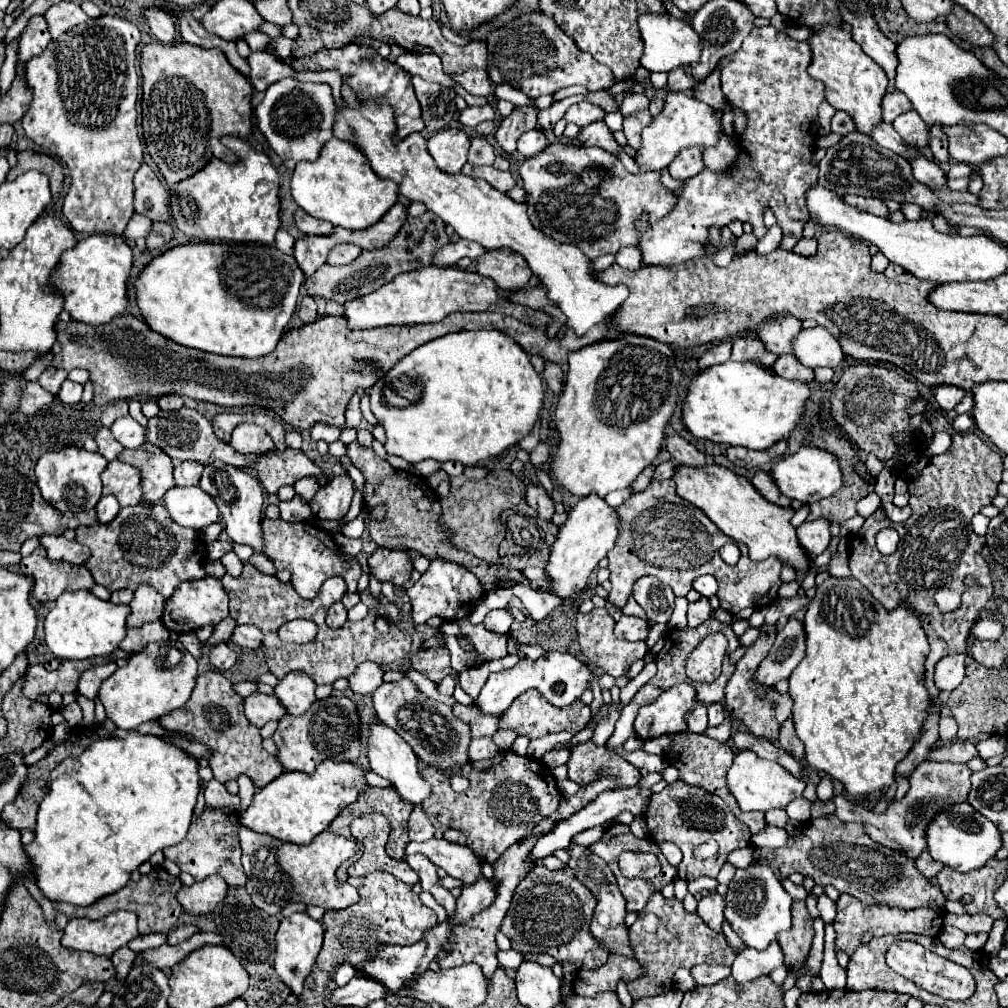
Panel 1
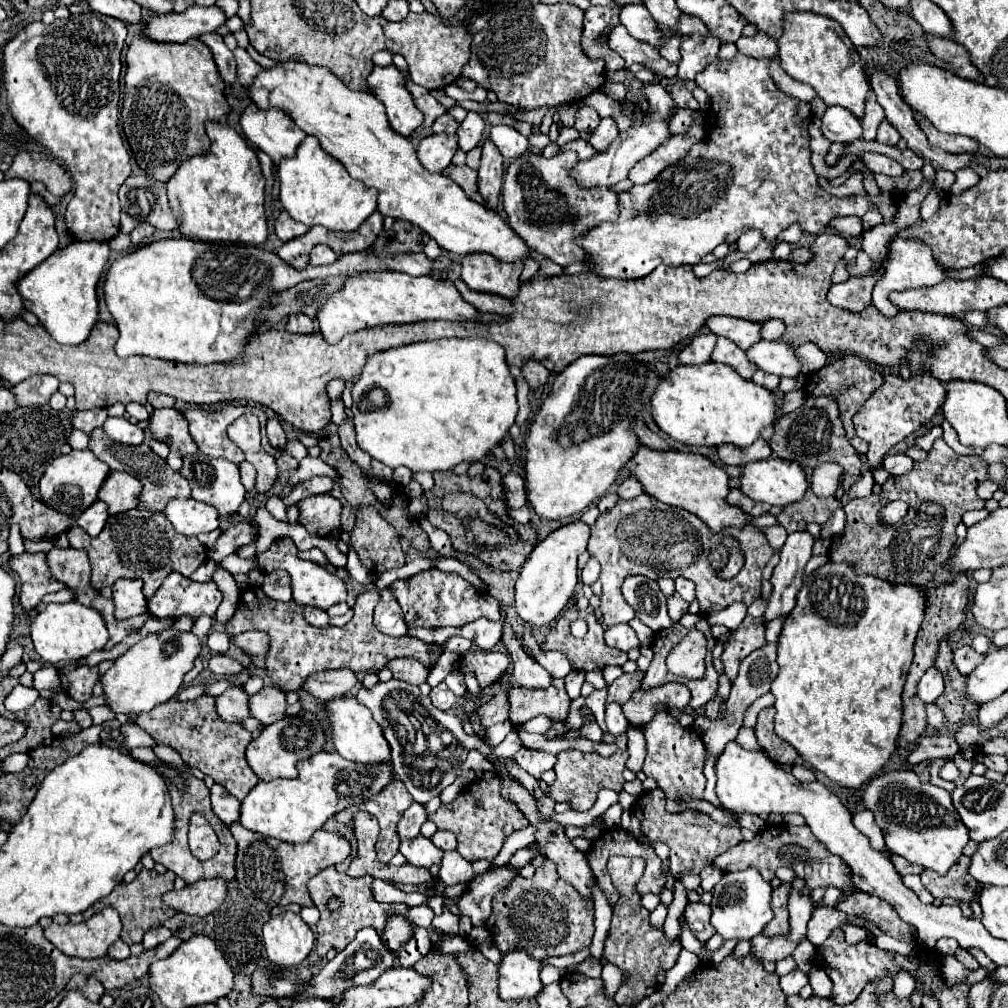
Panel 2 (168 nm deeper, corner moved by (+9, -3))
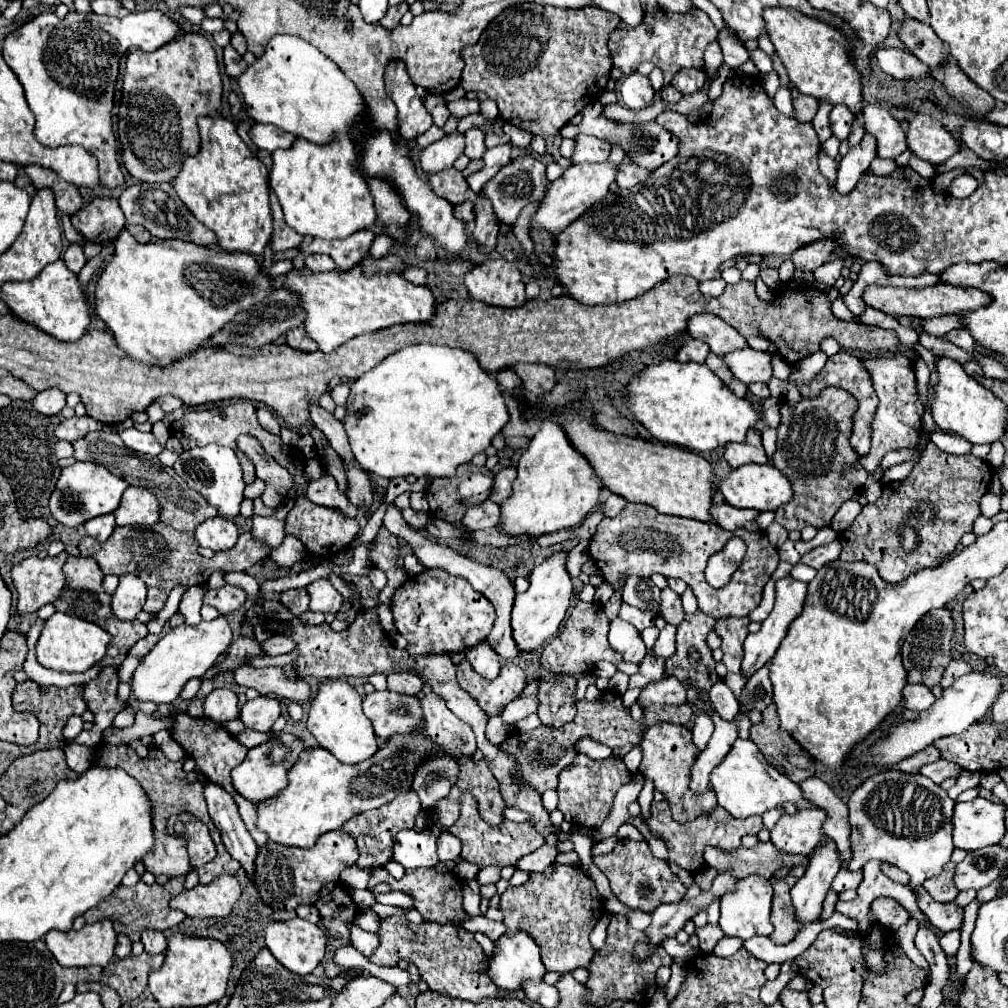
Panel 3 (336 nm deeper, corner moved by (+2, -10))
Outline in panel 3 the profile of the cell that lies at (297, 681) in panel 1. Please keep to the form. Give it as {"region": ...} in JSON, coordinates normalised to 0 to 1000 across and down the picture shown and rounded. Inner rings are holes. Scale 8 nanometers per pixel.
{"region":[[[257,689],[239,701],[239,715],[253,725],[269,725],[271,717],[279,709],[279,697],[271,689]]]}

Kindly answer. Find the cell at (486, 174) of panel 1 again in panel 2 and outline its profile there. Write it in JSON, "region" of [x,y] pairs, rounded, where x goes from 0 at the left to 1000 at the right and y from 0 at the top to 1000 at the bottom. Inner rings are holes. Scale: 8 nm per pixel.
{"region":[[[444,165],[444,167],[440,167],[438,169],[438,173],[444,173],[444,177],[448,179],[448,181],[452,181],[466,196],[474,190],[472,188],[472,169],[468,169],[468,167],[464,167],[464,165]]]}

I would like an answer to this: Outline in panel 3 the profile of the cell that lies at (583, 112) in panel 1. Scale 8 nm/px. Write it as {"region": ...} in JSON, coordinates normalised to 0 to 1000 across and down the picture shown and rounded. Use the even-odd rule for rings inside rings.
{"region":[[[594,100],[590,102],[584,102],[580,108],[578,108],[578,120],[574,124],[568,124],[568,122],[563,122],[559,126],[559,136],[570,136],[570,134],[590,134],[594,138],[600,138],[604,142],[614,142],[618,146],[618,150],[626,156],[628,162],[634,162],[636,166],[640,168],[652,168],[656,166],[660,160],[668,158],[672,154],[672,146],[674,146],[674,136],[656,128],[656,124],[652,122],[618,122],[618,124],[610,124],[606,118],[600,118],[596,114],[598,110],[598,104]]]}

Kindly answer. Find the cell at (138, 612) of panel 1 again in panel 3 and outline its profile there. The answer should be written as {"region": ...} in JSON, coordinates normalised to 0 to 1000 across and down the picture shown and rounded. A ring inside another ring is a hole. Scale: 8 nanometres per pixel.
{"region":[[[120,570],[118,582],[112,588],[112,610],[120,616],[136,614],[138,606],[142,606],[142,598],[146,592],[146,582],[136,570]]]}

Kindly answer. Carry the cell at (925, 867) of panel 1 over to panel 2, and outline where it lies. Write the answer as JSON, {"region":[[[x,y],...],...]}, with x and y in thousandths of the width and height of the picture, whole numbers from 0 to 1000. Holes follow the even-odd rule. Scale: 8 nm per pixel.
{"region":[[[885,847],[885,857],[887,857],[887,861],[889,861],[889,865],[893,867],[893,869],[899,869],[899,867],[915,867],[915,863],[917,861],[911,861],[911,859],[907,859],[907,857],[903,857],[901,853],[895,853],[893,849],[889,849],[889,847]]]}

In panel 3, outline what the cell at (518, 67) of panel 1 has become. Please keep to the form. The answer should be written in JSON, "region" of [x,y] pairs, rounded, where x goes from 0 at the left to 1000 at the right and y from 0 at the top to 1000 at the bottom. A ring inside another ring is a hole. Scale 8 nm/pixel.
{"region":[[[531,3],[505,7],[487,21],[473,45],[457,51],[461,59],[457,86],[483,92],[503,122],[537,134],[543,151],[562,169],[568,162],[555,152],[557,128],[600,92],[608,66],[602,43],[614,23],[612,15],[594,7],[555,9]]]}

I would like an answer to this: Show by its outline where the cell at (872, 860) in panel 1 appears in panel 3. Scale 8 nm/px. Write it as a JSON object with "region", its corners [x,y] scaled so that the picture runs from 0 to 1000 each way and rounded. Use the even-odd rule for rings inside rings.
{"region":[[[761,834],[761,836],[753,836],[749,842],[733,840],[731,844],[715,844],[709,840],[701,840],[697,850],[701,858],[707,860],[711,866],[723,864],[729,870],[741,870],[745,866],[751,866],[763,872],[777,858],[783,862],[791,858],[801,860],[805,846],[803,848],[777,848],[775,844],[767,840],[765,834]]]}

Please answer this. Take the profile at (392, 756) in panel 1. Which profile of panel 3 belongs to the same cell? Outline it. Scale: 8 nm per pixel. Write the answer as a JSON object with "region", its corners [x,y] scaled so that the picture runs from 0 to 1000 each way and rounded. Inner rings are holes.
{"region":[[[324,676],[316,682],[314,689],[309,695],[305,721],[313,729],[316,739],[330,747],[338,757],[358,757],[378,743],[378,737],[366,717],[366,711],[358,703],[356,688],[342,676]]]}

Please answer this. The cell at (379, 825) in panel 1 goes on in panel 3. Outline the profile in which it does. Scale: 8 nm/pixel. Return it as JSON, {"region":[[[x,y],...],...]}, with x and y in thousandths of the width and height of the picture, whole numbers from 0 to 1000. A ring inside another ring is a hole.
{"region":[[[372,860],[368,862],[368,870],[364,876],[364,882],[370,882],[374,876],[384,874],[388,878],[390,884],[402,884],[406,888],[412,890],[412,902],[422,910],[422,914],[432,914],[432,916],[443,916],[443,914],[455,914],[453,904],[459,904],[457,898],[457,872],[453,872],[453,868],[447,866],[434,866],[432,862],[410,862],[406,866],[402,866],[402,870],[398,874],[390,872],[380,860]]]}

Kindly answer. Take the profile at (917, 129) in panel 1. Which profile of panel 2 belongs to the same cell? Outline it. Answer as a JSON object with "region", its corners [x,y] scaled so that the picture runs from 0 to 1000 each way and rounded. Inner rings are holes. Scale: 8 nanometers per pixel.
{"region":[[[875,119],[875,123],[871,125],[871,135],[869,135],[869,139],[875,141],[875,143],[889,145],[889,141],[893,139],[893,135],[891,135],[891,129],[889,129],[881,119]]]}

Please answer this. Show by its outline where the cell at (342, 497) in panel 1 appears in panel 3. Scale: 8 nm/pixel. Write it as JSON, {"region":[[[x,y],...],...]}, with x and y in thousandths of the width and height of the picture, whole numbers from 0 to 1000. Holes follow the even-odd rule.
{"region":[[[299,493],[299,495],[295,495],[293,503],[291,503],[291,505],[287,507],[287,511],[285,511],[283,527],[295,531],[307,547],[318,551],[320,555],[330,555],[338,545],[342,545],[342,543],[352,535],[352,531],[354,531],[354,527],[356,527],[356,521],[354,521],[352,515],[342,513],[342,511],[340,511],[338,507],[334,507],[334,505],[314,503],[313,499],[307,499],[307,495]]]}

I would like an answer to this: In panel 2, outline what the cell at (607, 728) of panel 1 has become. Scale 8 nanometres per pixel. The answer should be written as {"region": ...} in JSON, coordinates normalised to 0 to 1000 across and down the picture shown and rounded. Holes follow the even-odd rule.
{"region":[[[631,665],[627,669],[617,669],[613,675],[609,675],[603,681],[603,696],[619,698],[621,694],[625,694],[627,687],[631,687],[635,683],[637,673],[639,673],[639,667],[637,665]]]}

